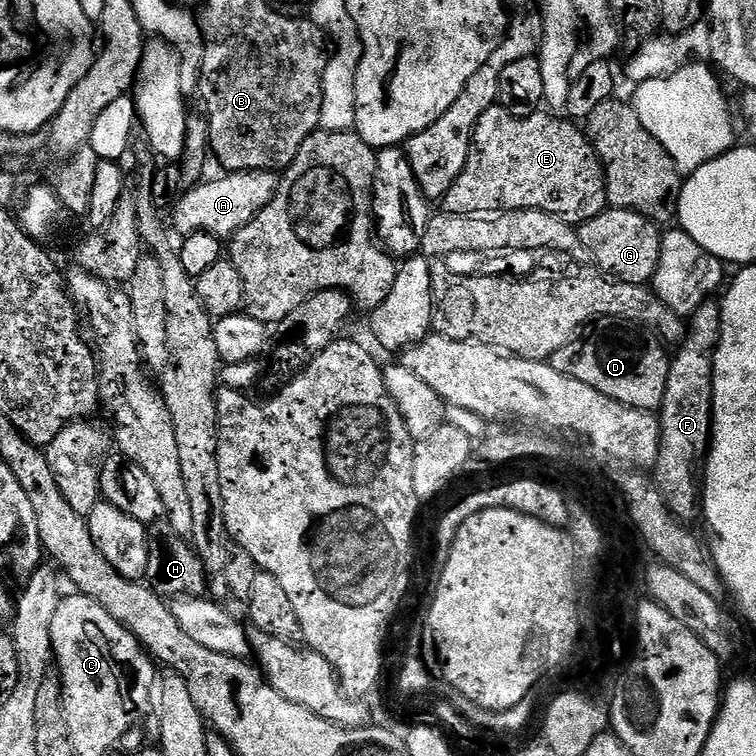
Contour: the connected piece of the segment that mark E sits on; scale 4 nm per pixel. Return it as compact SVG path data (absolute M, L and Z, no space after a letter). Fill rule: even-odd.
M494 106L478 118L466 166L462 174L458 174L454 186L450 186L444 195L442 207L449 216L545 212L564 224L579 226L602 214L609 207L609 202L604 167L596 157L592 141L588 139L583 127L577 126L571 119L544 110L532 116L515 116L502 107Z

